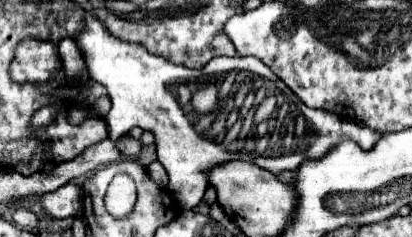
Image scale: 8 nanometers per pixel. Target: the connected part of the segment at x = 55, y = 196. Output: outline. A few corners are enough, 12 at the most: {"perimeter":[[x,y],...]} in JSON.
{"perimeter":[[68,183],[40,203],[52,217],[76,217],[82,189]]}

